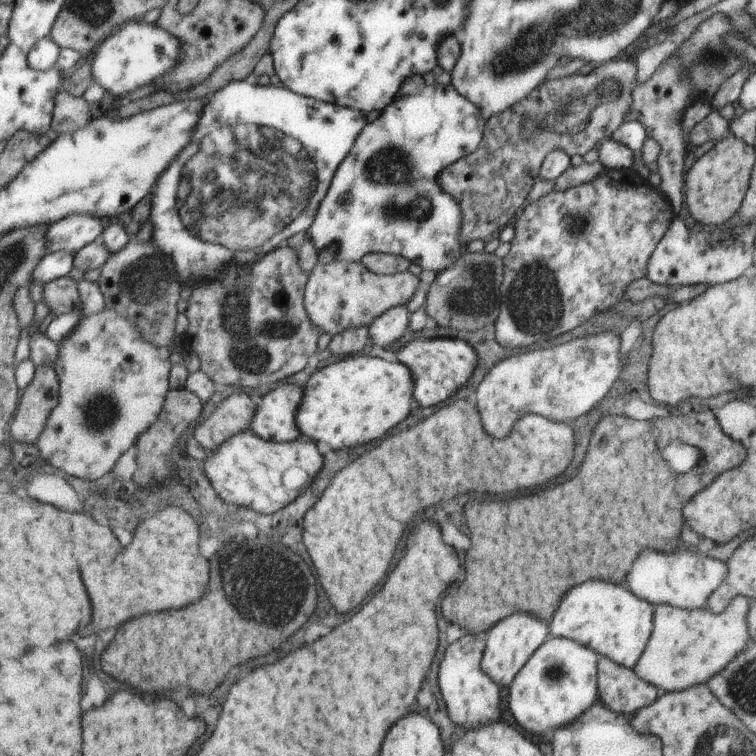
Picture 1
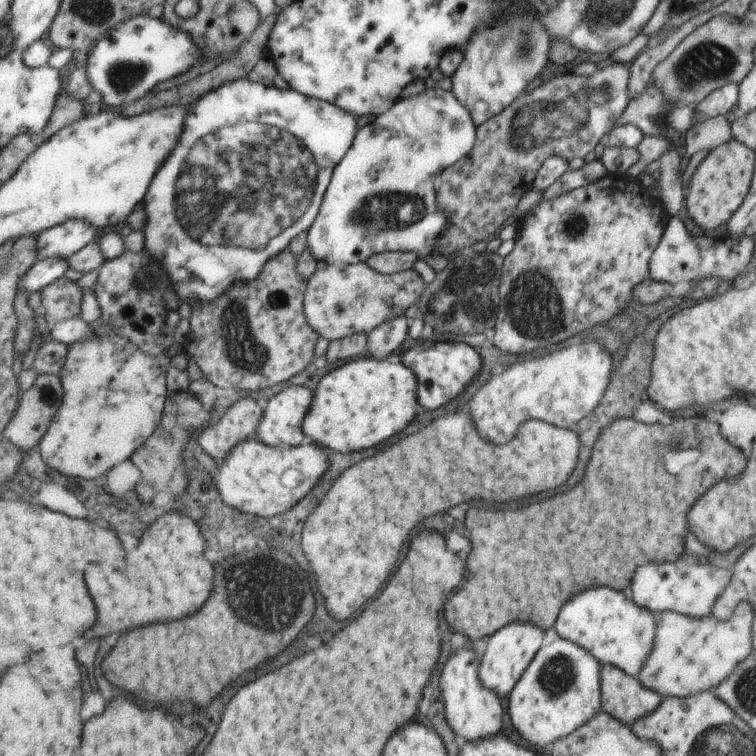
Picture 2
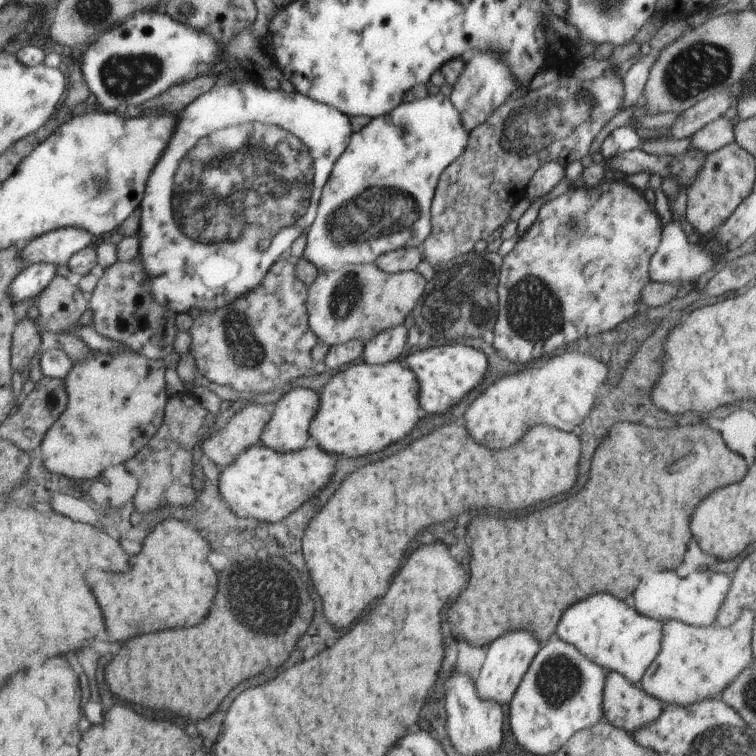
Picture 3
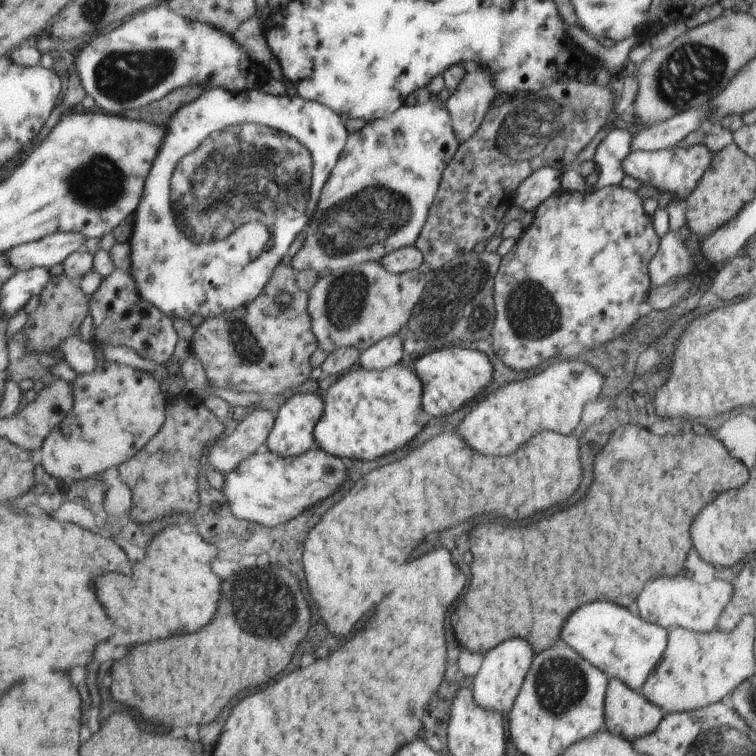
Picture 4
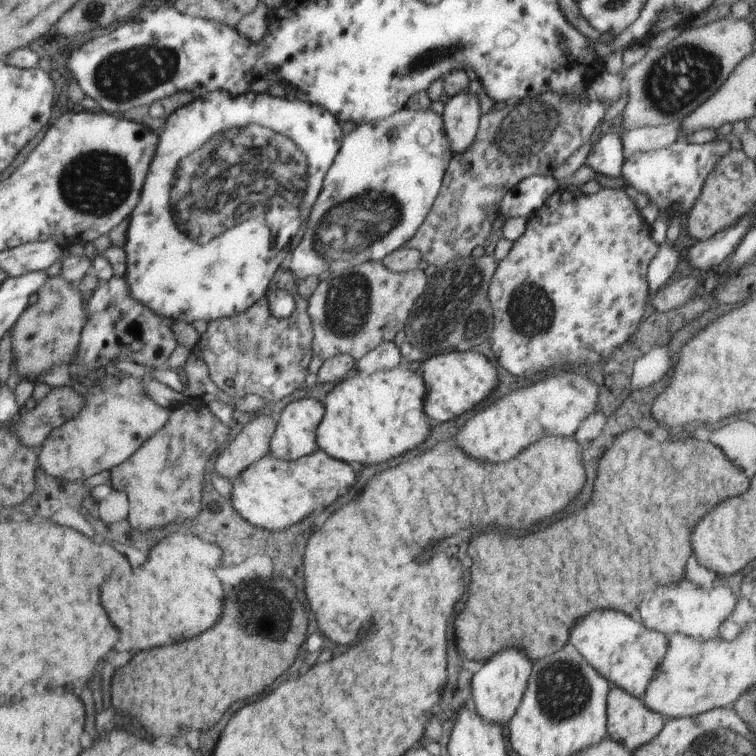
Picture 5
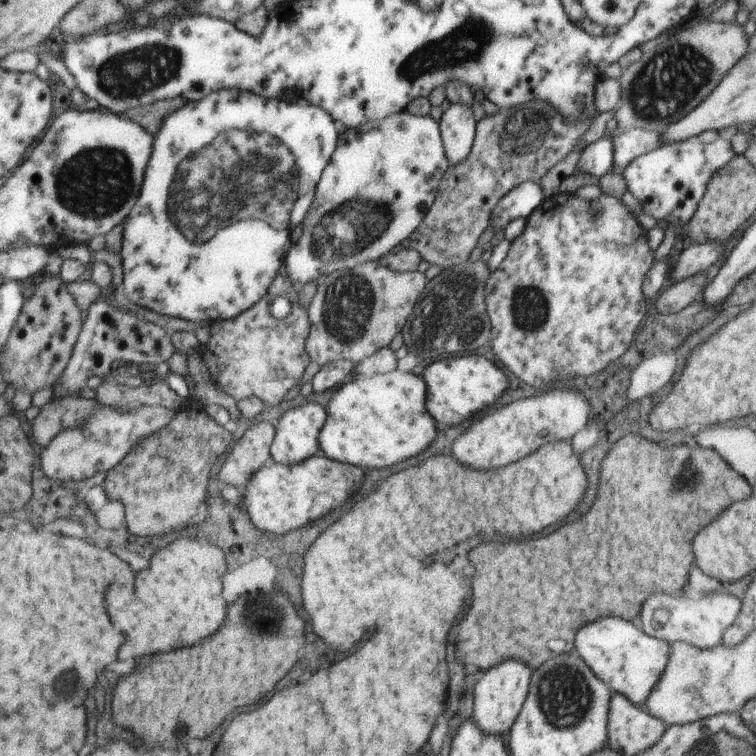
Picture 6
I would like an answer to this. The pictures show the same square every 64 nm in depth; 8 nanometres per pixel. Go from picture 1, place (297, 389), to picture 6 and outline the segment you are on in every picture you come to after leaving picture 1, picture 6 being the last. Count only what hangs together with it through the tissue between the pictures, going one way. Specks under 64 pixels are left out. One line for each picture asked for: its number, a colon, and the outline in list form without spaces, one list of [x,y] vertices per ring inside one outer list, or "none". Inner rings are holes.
2: [[[289,386],[277,392],[265,408],[263,422],[255,440],[271,448],[297,448],[307,442],[303,420],[313,404],[313,392],[301,386]]]
3: [[[303,388],[287,392],[279,402],[273,404],[273,414],[271,414],[269,424],[265,426],[265,432],[261,436],[261,444],[275,450],[275,452],[281,452],[281,454],[301,452],[305,446],[311,444],[309,426],[311,426],[313,418],[317,416],[319,406],[321,406],[321,400],[319,400],[317,392],[303,390]]]
4: [[[295,394],[291,398],[287,398],[287,402],[279,408],[273,428],[265,440],[265,450],[273,452],[277,456],[283,456],[283,458],[295,458],[295,456],[309,452],[311,448],[315,448],[313,430],[323,416],[323,408],[325,408],[325,404],[317,394]]]
5: [[[297,400],[283,408],[279,426],[271,438],[269,454],[283,462],[295,462],[317,450],[317,428],[325,418],[325,406],[317,400]]]
6: [[[303,404],[287,410],[275,428],[271,460],[283,466],[293,466],[319,454],[319,434],[325,422],[327,412],[319,404]]]

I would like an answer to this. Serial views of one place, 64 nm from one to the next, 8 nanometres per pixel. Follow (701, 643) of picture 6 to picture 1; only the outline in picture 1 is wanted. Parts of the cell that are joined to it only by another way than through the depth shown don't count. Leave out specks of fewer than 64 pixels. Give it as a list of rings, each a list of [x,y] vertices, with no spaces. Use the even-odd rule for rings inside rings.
[[[679,550],[675,554],[647,554],[643,560],[635,560],[631,576],[627,576],[627,588],[631,588],[635,596],[643,598],[651,606],[701,610],[707,608],[707,600],[723,584],[723,580],[727,580],[727,574],[725,564],[711,558],[705,562],[705,556],[687,550]]]

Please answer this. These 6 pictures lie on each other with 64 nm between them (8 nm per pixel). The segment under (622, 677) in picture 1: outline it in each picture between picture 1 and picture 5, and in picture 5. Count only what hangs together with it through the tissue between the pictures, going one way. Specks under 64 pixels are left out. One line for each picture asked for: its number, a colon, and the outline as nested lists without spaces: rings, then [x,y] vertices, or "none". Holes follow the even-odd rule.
2: [[[615,666],[601,668],[601,710],[621,724],[633,724],[661,706],[663,698]]]
3: [[[617,672],[607,674],[603,692],[603,722],[625,734],[633,734],[653,724],[661,712],[663,704],[657,698],[649,696],[639,686],[633,686]]]
4: [[[609,680],[605,694],[605,730],[621,736],[625,742],[637,742],[651,736],[661,720],[663,710],[651,704],[643,694],[633,692],[619,680]]]
5: [[[609,688],[607,696],[607,738],[619,742],[629,754],[647,746],[665,728],[665,718],[651,712],[643,700],[637,700],[621,688]]]

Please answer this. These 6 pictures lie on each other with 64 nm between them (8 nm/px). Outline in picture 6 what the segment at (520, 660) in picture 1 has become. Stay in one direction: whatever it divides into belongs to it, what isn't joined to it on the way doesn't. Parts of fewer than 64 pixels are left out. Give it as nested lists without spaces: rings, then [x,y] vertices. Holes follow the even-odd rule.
[[[507,660],[483,674],[477,674],[477,684],[475,684],[475,700],[473,700],[473,712],[471,720],[479,726],[479,730],[485,736],[507,736],[511,726],[515,724],[523,702],[529,694],[529,684],[531,684],[531,668],[525,666],[523,662]]]

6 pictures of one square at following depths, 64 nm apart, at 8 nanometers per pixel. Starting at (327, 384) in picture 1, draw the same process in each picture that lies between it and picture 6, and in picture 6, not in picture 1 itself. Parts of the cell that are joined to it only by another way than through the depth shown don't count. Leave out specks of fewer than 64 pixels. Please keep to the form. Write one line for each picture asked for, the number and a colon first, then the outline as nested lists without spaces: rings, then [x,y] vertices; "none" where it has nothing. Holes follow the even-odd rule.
2: [[[357,358],[341,368],[325,374],[317,386],[313,386],[313,404],[309,408],[307,418],[303,420],[303,434],[307,442],[313,442],[315,446],[329,448],[341,454],[357,452],[365,448],[373,448],[381,442],[385,442],[389,436],[401,432],[413,418],[415,418],[415,374],[411,368],[405,368],[403,362],[389,364],[379,362],[371,358]]]
3: [[[355,362],[347,370],[329,378],[319,392],[319,412],[309,426],[311,444],[317,444],[327,454],[363,456],[373,454],[393,442],[405,438],[419,420],[417,390],[419,380],[415,372],[401,362],[389,362],[385,366],[371,366]]]
4: [[[401,364],[381,372],[369,372],[361,366],[347,370],[325,390],[323,416],[313,430],[315,448],[349,460],[375,460],[403,448],[423,428],[417,418],[421,412],[419,402],[423,400],[421,386],[419,376]]]
5: [[[401,364],[395,370],[373,372],[369,376],[359,372],[349,374],[343,382],[335,384],[331,392],[325,396],[325,418],[317,428],[317,450],[323,450],[327,456],[335,460],[355,464],[379,464],[405,452],[411,452],[427,438],[429,432],[429,424],[423,414],[425,410],[421,410],[425,408],[423,394],[427,394],[423,384],[425,380],[419,378],[419,372],[409,372]]]
6: [[[393,370],[389,374],[375,374],[371,378],[353,376],[341,388],[335,390],[325,408],[327,422],[319,434],[321,454],[325,458],[339,460],[341,464],[355,464],[361,468],[383,468],[413,458],[423,452],[423,448],[435,438],[435,422],[431,414],[425,414],[425,408],[425,384],[415,374],[399,374],[397,370]]]

